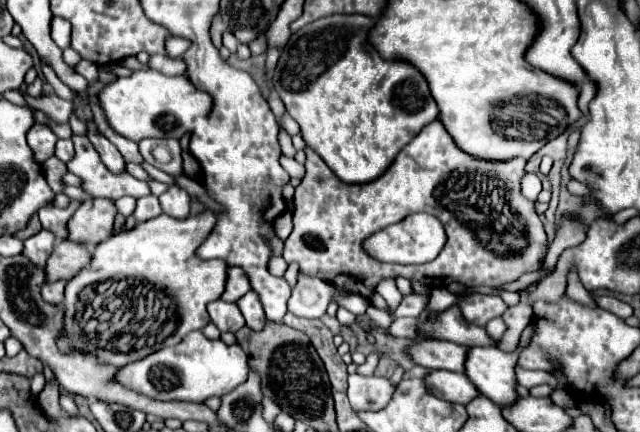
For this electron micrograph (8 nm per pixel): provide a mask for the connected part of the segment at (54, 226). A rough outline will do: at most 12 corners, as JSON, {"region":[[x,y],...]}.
{"region":[[78,203],[66,209],[44,207],[38,211],[44,229],[60,239]]}

